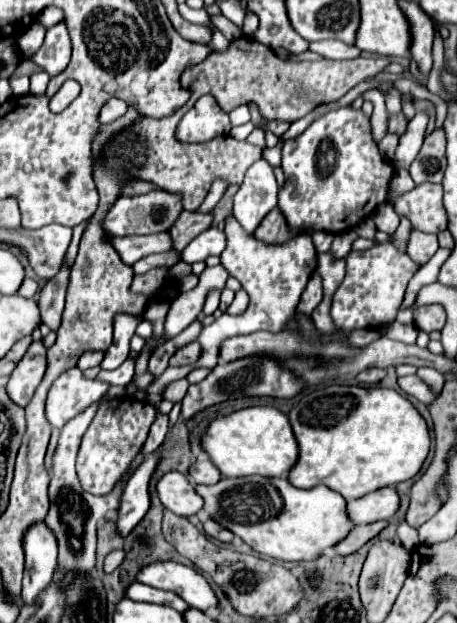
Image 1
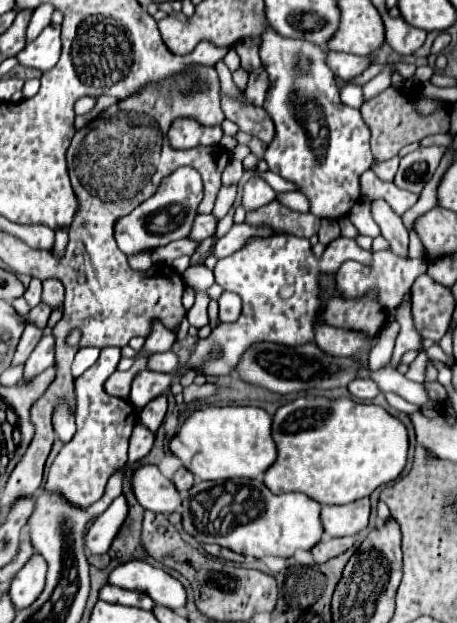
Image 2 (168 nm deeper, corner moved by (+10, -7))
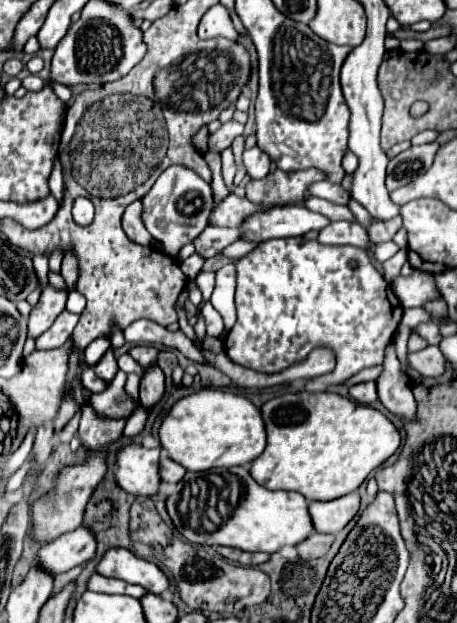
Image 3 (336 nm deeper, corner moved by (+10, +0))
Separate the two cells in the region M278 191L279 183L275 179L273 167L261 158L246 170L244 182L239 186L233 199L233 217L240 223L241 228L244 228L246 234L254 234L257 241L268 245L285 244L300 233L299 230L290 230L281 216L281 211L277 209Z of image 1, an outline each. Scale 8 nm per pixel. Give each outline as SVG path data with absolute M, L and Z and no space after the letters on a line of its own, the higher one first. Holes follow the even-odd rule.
M259 159L246 170L244 182L233 199L233 217L246 234L253 234L262 218L277 208L278 191L273 167L265 159Z
M274 208L262 218L262 222L253 234L257 241L264 242L264 244L282 245L299 233L299 230L290 230L288 224L285 224L284 217L281 216L281 211Z

